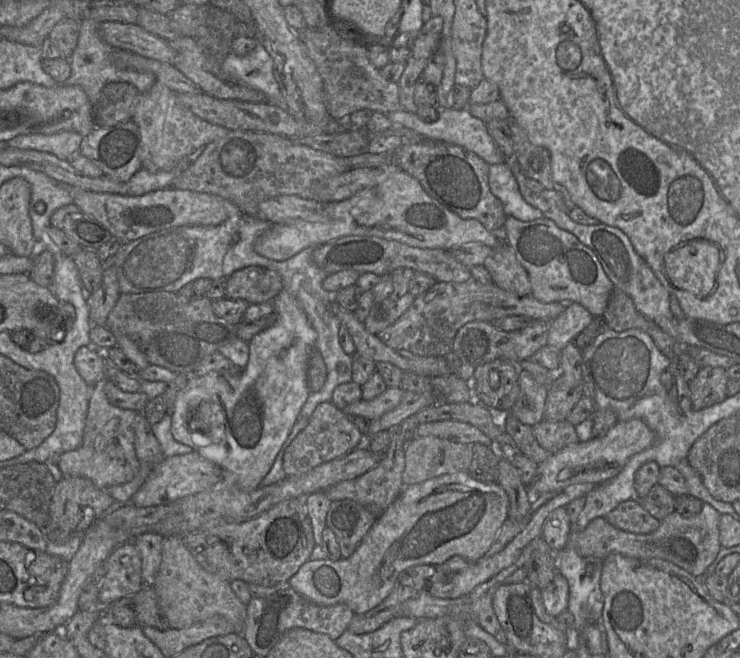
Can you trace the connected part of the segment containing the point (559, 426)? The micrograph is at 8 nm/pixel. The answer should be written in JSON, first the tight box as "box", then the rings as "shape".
{"box":[532,419,579,453],"shape":[[[567,419],[560,421],[543,420],[532,428],[540,446],[550,453],[579,442],[575,426]]]}

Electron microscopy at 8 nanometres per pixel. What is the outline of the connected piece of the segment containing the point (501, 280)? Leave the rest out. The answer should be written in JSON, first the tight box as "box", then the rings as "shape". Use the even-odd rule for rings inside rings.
{"box":[483,244,531,297],"shape":[[[507,244],[493,249],[492,255],[486,258],[483,265],[499,288],[520,297],[531,295],[528,274]]]}

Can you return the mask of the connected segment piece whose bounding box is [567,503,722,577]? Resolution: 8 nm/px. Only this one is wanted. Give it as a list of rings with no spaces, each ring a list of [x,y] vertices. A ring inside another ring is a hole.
[[[703,503],[701,511],[691,517],[684,517],[675,510],[660,521],[660,525],[655,531],[648,534],[636,534],[624,531],[611,525],[604,517],[597,517],[590,521],[582,531],[574,532],[574,530],[572,530],[567,546],[573,547],[581,557],[588,559],[588,563],[594,562],[594,559],[604,560],[606,556],[612,553],[619,553],[636,559],[658,558],[666,560],[694,577],[701,577],[713,563],[719,550],[722,548],[719,539],[719,522],[721,515],[722,514],[708,503]]]

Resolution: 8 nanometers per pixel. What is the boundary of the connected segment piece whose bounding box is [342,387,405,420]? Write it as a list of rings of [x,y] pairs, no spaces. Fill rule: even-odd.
[[[387,387],[381,395],[373,400],[360,399],[346,406],[342,411],[350,418],[361,416],[374,420],[395,409],[401,402],[404,392],[400,387]]]

